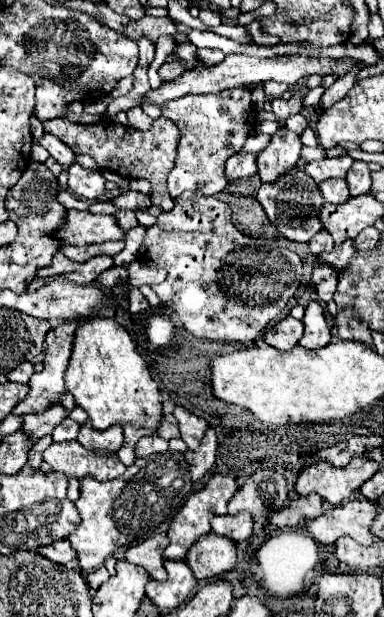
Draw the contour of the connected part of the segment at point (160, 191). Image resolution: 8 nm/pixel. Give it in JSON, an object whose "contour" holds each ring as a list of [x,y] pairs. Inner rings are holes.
{"contour":[[[160,117],[152,123],[150,131],[138,131],[124,125],[114,123],[94,123],[94,125],[80,125],[72,123],[68,119],[52,119],[44,121],[44,133],[50,133],[58,137],[62,143],[66,143],[76,155],[90,155],[102,169],[110,169],[126,179],[148,179],[152,183],[152,205],[160,207],[162,211],[170,211],[174,201],[170,193],[166,191],[166,177],[170,169],[174,167],[176,159],[176,147],[180,141],[180,129],[168,121],[166,117]],[[144,143],[152,143],[144,151]]]}

